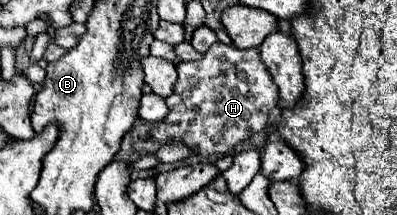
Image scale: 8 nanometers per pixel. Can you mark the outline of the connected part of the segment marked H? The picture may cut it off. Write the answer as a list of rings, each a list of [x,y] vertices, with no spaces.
[[[215,42],[203,58],[177,64],[177,74],[173,94],[165,100],[169,106],[169,118],[165,118],[165,122],[155,122],[149,128],[149,136],[157,144],[183,144],[199,156],[223,156],[249,136],[261,132],[269,122],[271,110],[279,104],[279,90],[271,82],[265,64],[261,64],[257,48],[239,50],[233,44]]]

